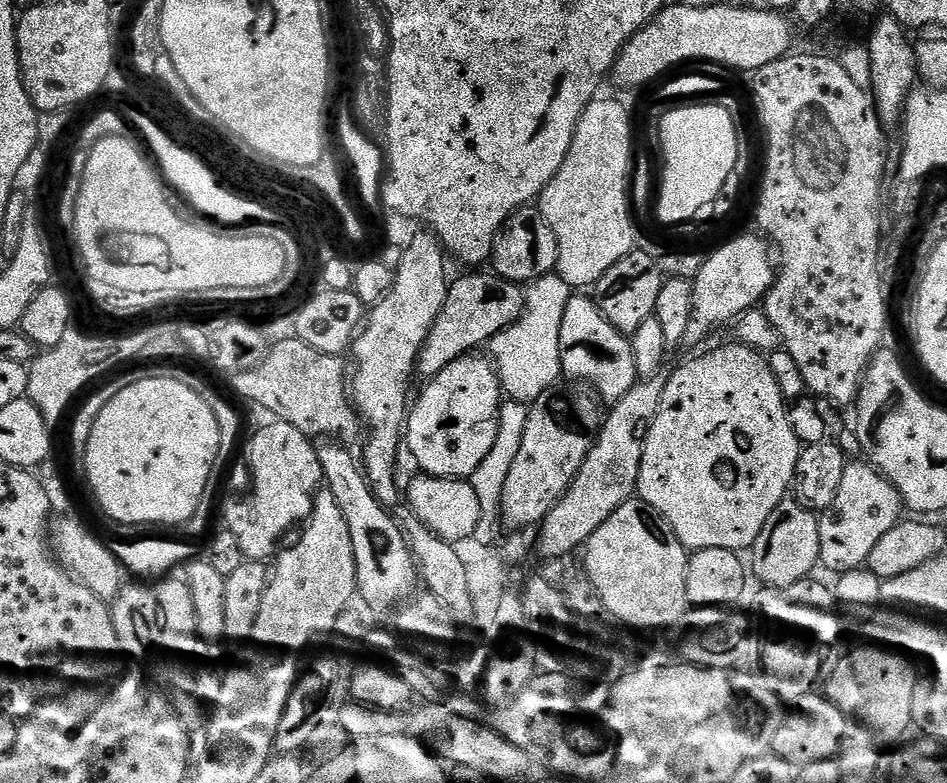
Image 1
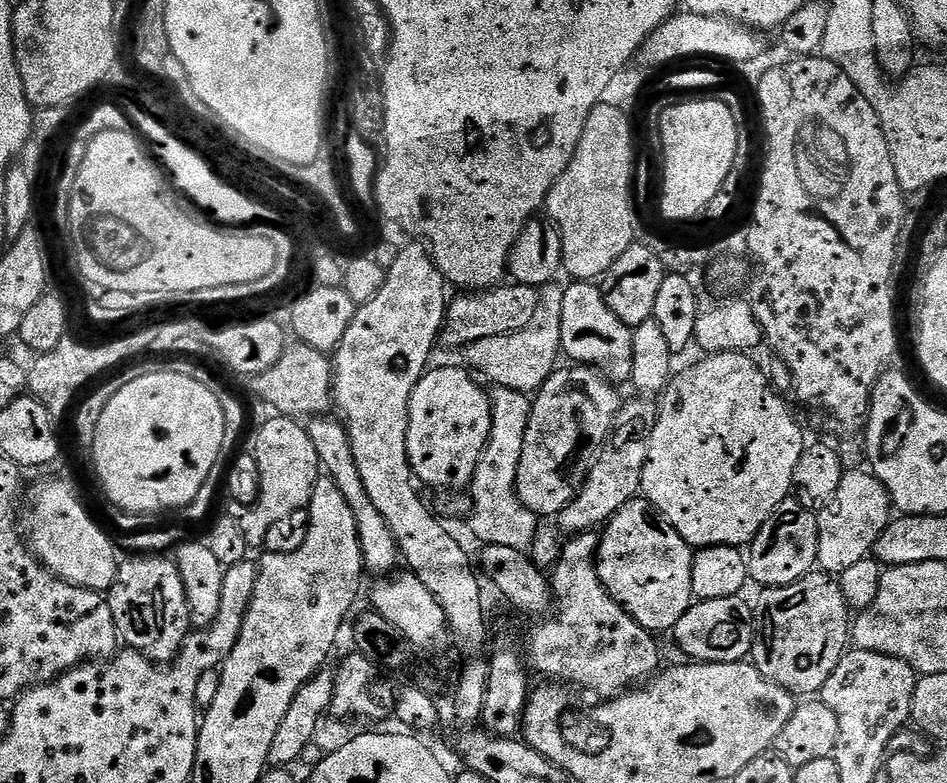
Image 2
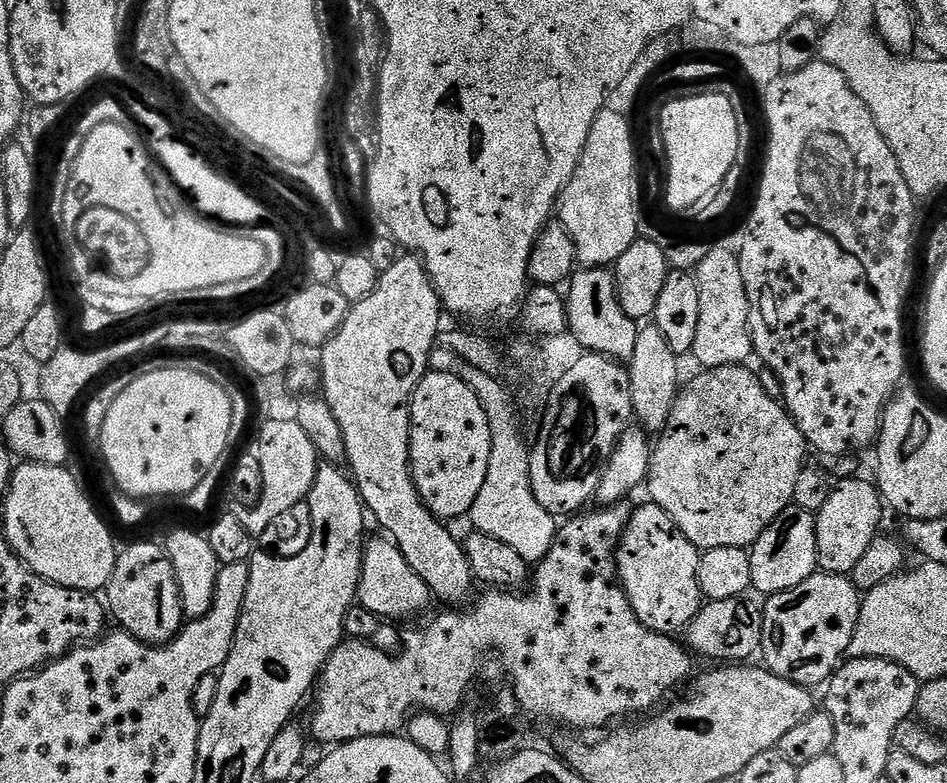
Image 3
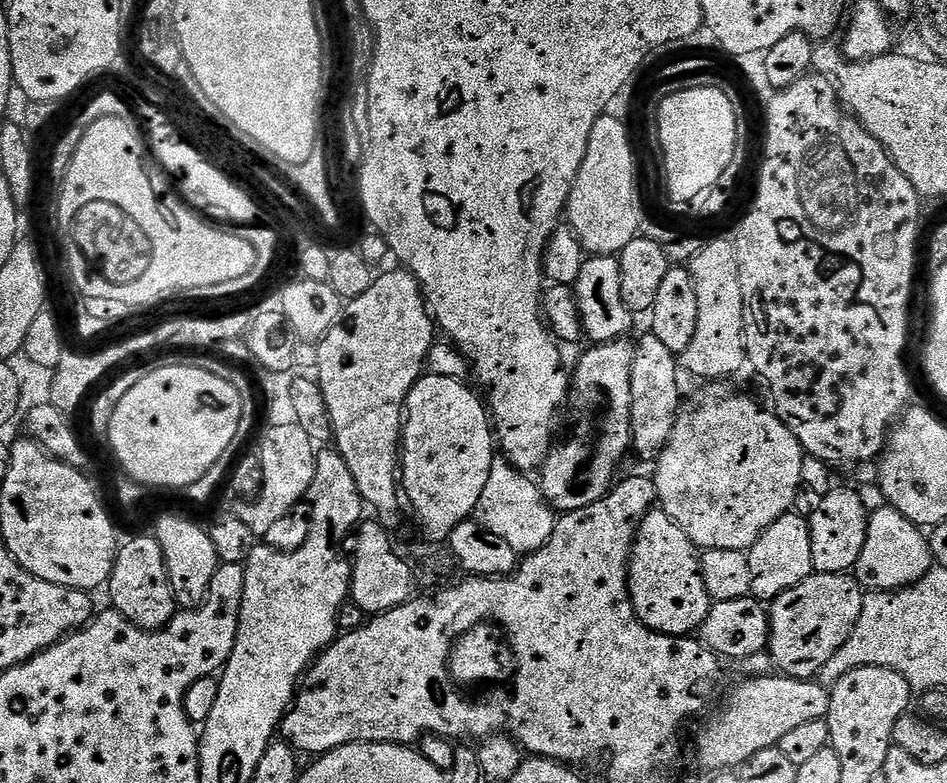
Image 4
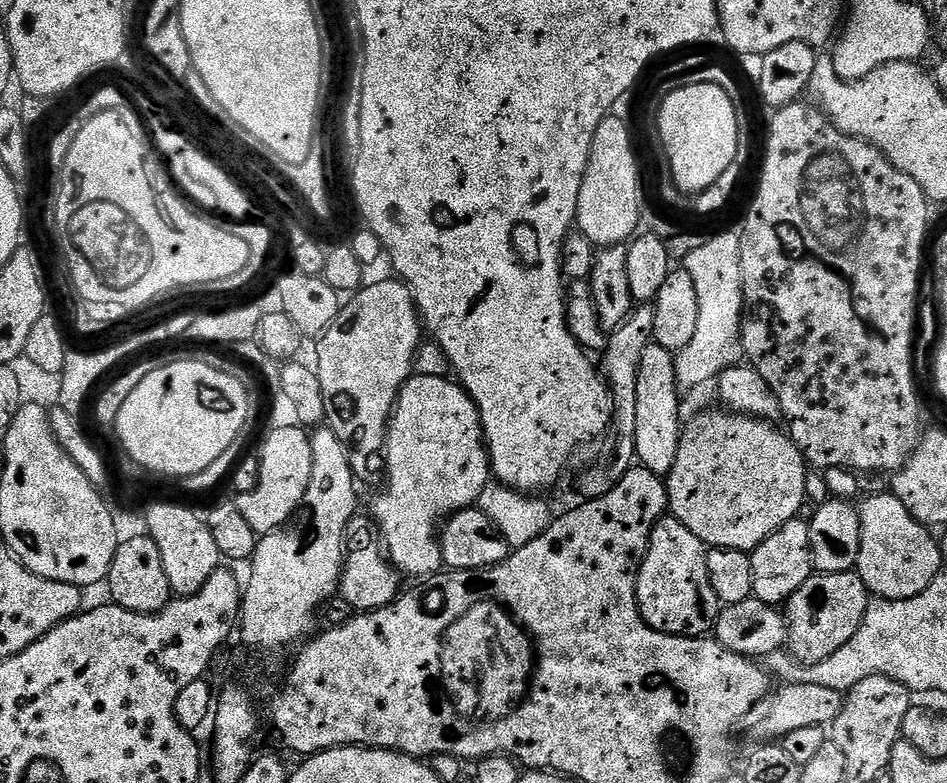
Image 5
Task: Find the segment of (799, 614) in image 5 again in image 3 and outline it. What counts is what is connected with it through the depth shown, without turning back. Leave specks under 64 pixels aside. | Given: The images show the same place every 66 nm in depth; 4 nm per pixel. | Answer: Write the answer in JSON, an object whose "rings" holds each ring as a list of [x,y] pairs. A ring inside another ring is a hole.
{"rings":[[[819,570],[810,578],[806,578],[806,582],[767,597],[763,601],[765,604],[762,604],[764,621],[759,650],[759,655],[764,656],[763,667],[778,678],[786,678],[786,682],[800,684],[809,690],[815,689],[815,684],[823,685],[845,659],[850,638],[854,638],[854,626],[858,626],[861,599],[860,589],[848,576],[836,576],[832,572]]]}

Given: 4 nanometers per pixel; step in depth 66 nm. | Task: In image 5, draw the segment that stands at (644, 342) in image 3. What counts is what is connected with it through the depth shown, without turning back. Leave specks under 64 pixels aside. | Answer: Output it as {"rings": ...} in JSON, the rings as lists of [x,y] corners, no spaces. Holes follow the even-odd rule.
{"rings":[[[654,342],[646,346],[642,352],[642,366],[638,368],[638,390],[636,391],[636,413],[630,431],[634,434],[636,443],[636,460],[639,467],[650,470],[662,478],[670,474],[674,466],[674,458],[678,454],[680,445],[680,433],[682,431],[682,420],[680,424],[680,395],[682,389],[676,381],[676,357],[670,351]]]}

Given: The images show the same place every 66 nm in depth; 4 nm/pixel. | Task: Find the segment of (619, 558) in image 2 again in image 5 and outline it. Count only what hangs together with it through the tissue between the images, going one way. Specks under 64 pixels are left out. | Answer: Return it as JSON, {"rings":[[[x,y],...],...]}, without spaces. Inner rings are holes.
{"rings":[[[665,514],[656,523],[638,574],[638,606],[651,628],[671,636],[701,638],[715,629],[722,605],[714,586],[710,586],[710,570],[706,570],[708,549],[698,534],[690,534],[675,516]]]}

